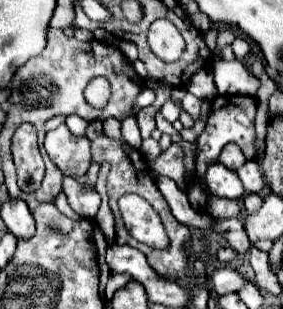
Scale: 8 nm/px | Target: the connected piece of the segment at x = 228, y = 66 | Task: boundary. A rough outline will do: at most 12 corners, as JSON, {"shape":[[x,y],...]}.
{"shape":[[237,61],[213,65],[221,95],[255,97],[261,81]]}

